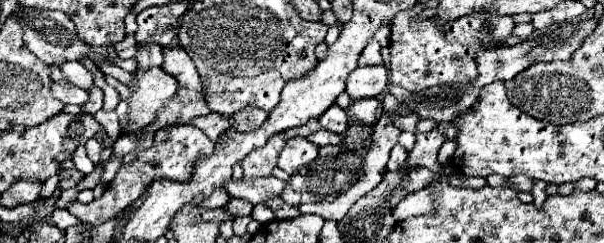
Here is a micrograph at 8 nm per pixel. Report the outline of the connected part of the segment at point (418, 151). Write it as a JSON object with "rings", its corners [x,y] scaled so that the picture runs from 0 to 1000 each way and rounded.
{"rings":[[[714,531],[710,547],[690,547],[690,588],[677,630],[677,679],[671,679],[671,695],[707,687],[727,695],[727,720],[737,720],[737,687],[724,663],[724,630],[737,580],[740,564],[727,531]]]}

